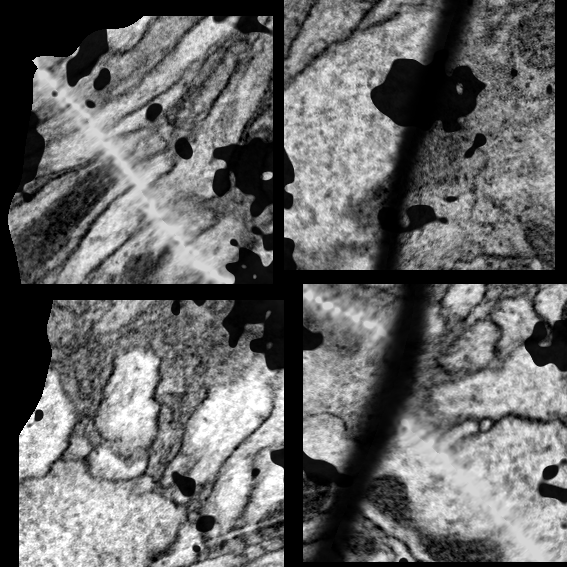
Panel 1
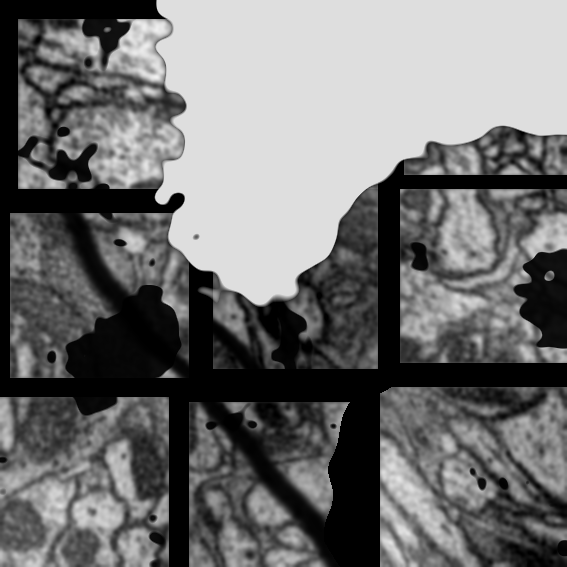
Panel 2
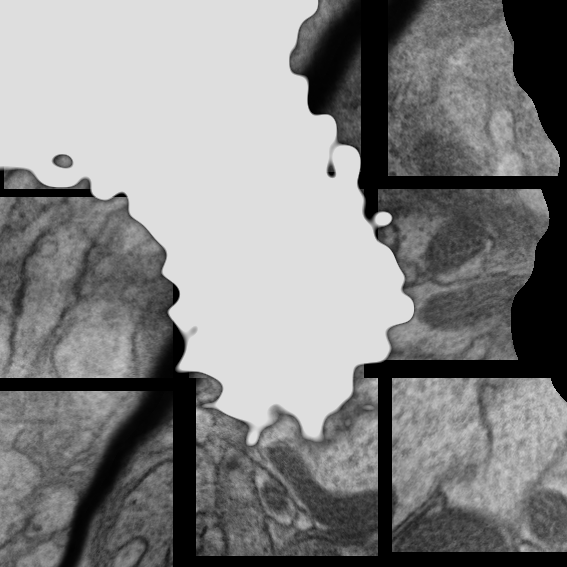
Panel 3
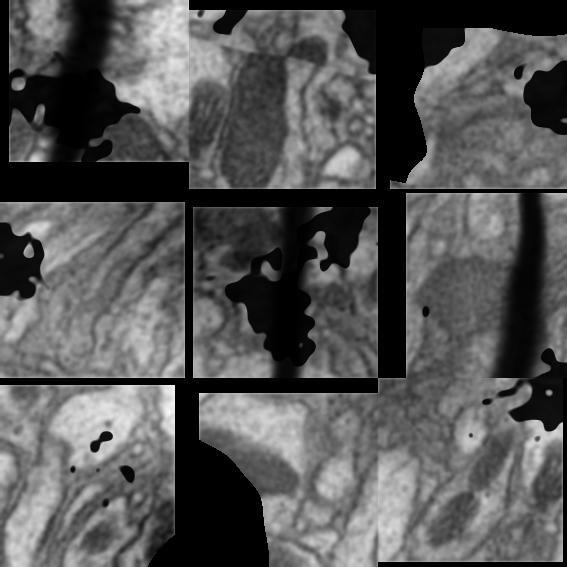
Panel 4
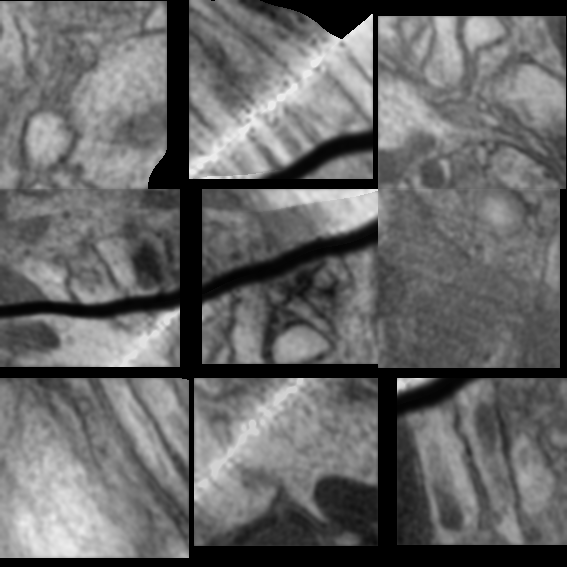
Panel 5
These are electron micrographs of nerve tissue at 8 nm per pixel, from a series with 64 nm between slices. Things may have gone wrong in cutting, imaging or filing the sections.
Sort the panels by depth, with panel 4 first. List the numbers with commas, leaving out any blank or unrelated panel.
4, 2, 5, 3, 1

